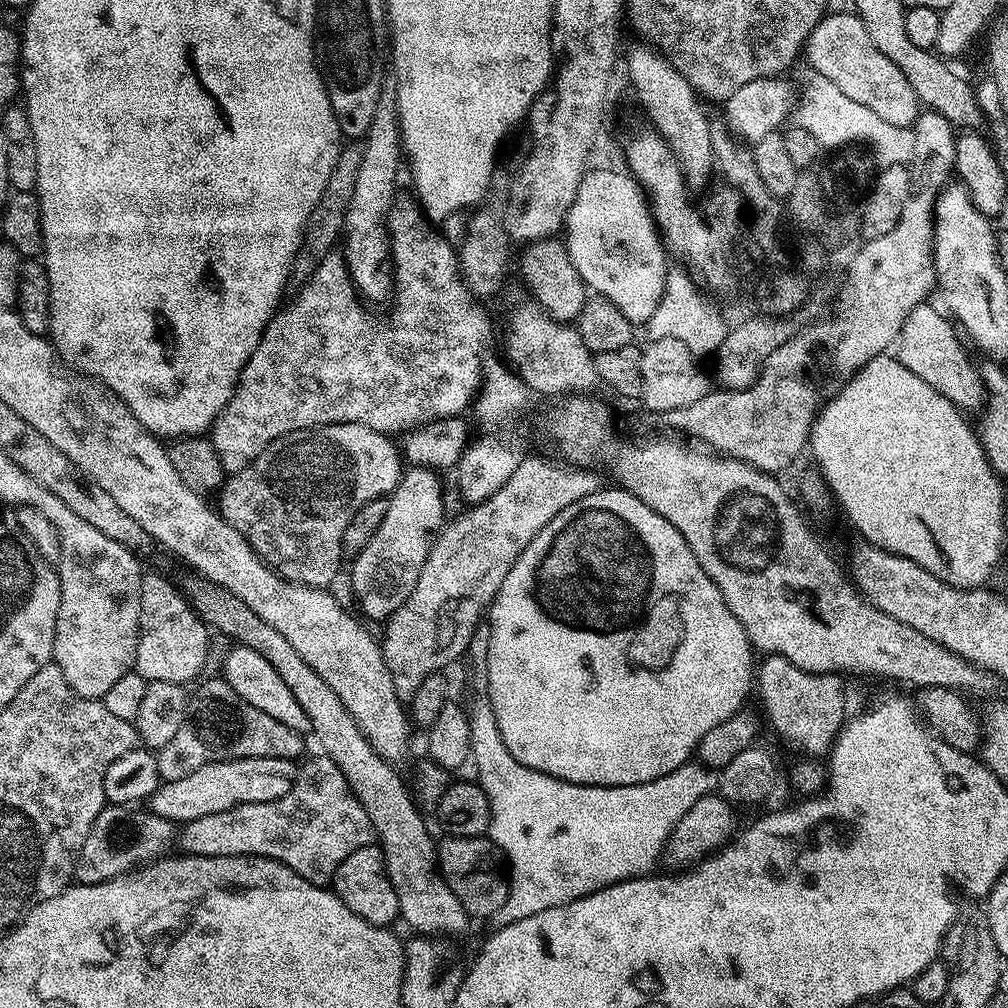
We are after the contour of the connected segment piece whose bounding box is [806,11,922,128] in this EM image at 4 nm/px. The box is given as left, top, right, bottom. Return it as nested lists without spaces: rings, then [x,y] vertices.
[[[829,11],[825,14],[808,35],[806,56],[807,52],[808,60],[812,63],[809,64],[811,71],[830,78],[838,90],[846,94],[846,98],[854,98],[854,102],[870,106],[878,118],[886,118],[886,122],[899,128],[912,128],[915,125],[916,118],[922,111],[919,97],[902,70],[875,48],[855,11]]]

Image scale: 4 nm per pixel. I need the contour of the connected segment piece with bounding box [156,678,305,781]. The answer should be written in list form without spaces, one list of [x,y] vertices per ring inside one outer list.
[[[223,678],[208,680],[195,693],[191,693],[186,718],[178,734],[170,738],[165,748],[156,752],[158,774],[161,781],[186,778],[194,770],[207,764],[238,758],[286,758],[299,761],[305,755],[305,737],[290,726],[262,714],[258,706],[250,706]]]

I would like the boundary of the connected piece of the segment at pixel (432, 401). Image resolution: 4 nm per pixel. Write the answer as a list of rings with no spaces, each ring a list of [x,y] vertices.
[[[397,199],[388,212],[387,238],[390,241],[391,270],[394,273],[394,295],[390,300],[392,313],[389,314],[388,320],[379,320],[378,317],[371,316],[364,309],[366,307],[365,301],[357,292],[348,275],[343,255],[336,250],[328,255],[322,262],[322,266],[318,266],[318,270],[310,277],[308,283],[303,284],[295,293],[296,301],[289,308],[287,306],[281,307],[278,314],[273,316],[262,334],[259,346],[254,350],[254,354],[250,354],[230,402],[224,407],[222,414],[215,420],[210,429],[212,445],[225,473],[231,474],[242,470],[256,460],[258,454],[262,454],[262,450],[266,450],[266,446],[270,446],[276,440],[281,440],[292,432],[300,432],[304,428],[318,428],[322,424],[358,422],[385,434],[397,434],[396,432],[404,434],[411,429],[422,427],[423,424],[467,413],[467,408],[469,411],[473,407],[476,393],[480,391],[480,385],[486,375],[484,351],[487,350],[488,343],[492,340],[492,320],[480,309],[481,301],[472,295],[470,289],[464,284],[463,278],[460,277],[460,261],[457,249],[453,245],[451,248],[431,227],[435,228],[426,219],[415,199]]]

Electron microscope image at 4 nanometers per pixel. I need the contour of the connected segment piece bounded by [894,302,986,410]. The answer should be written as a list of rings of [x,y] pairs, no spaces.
[[[932,302],[919,304],[906,318],[902,330],[896,336],[894,355],[906,370],[918,374],[922,382],[934,386],[942,398],[954,402],[961,410],[968,408],[983,409],[986,403],[984,383],[980,377],[980,369],[968,357],[969,349],[959,344],[955,337],[953,321],[939,307],[932,305]]]

